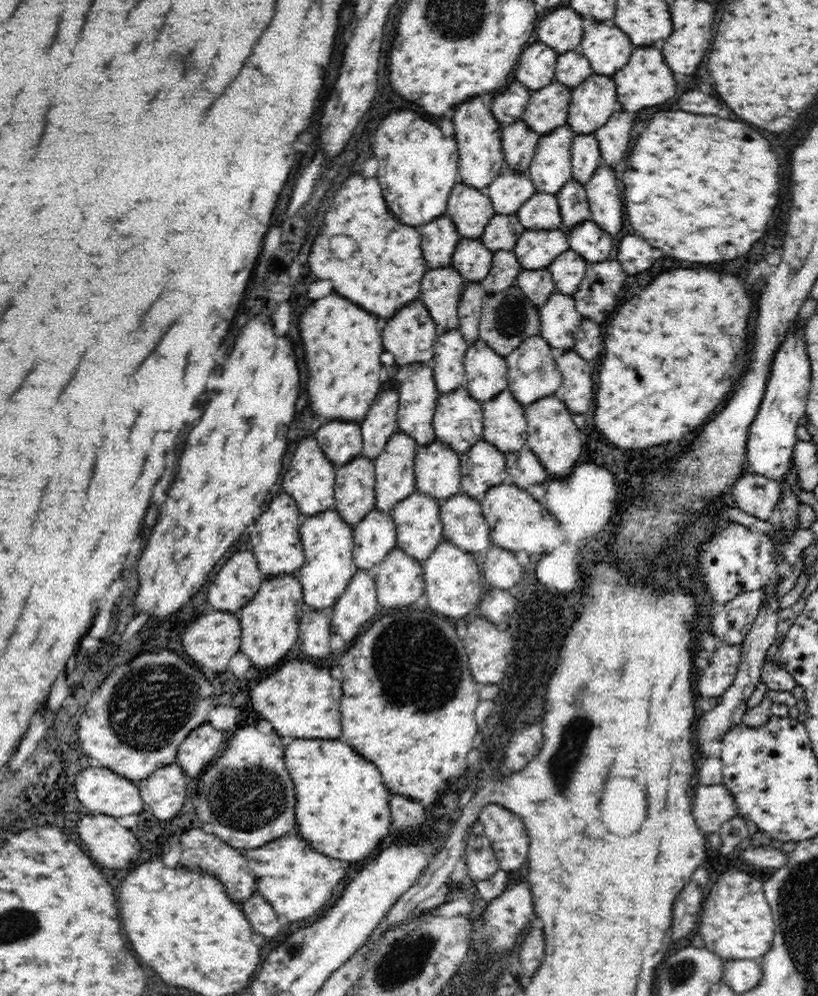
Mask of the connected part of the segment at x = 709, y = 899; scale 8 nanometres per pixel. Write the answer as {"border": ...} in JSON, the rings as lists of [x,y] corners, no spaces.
{"border":[[[727,869],[717,878],[704,902],[698,922],[698,932],[705,948],[722,959],[754,960],[769,950],[775,924],[770,904],[765,898],[762,880],[746,871]]]}

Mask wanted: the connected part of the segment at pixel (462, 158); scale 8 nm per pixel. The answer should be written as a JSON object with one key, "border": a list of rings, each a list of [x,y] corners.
{"border":[[[481,95],[457,105],[452,118],[455,124],[454,137],[459,150],[459,179],[478,189],[486,187],[505,168],[504,147],[502,147],[502,124],[494,117]]]}

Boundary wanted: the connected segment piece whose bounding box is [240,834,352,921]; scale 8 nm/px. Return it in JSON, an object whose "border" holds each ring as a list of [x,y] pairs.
{"border":[[[286,834],[260,848],[242,849],[240,852],[248,859],[256,890],[266,897],[278,915],[286,916],[288,921],[300,921],[320,914],[338,892],[344,874],[352,867],[348,861],[318,852],[299,834]]]}

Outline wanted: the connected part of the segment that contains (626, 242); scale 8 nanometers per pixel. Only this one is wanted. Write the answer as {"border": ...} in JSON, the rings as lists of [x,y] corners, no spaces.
{"border":[[[624,236],[620,240],[617,259],[622,268],[630,275],[640,274],[640,272],[652,268],[656,262],[654,248],[638,236]]]}

